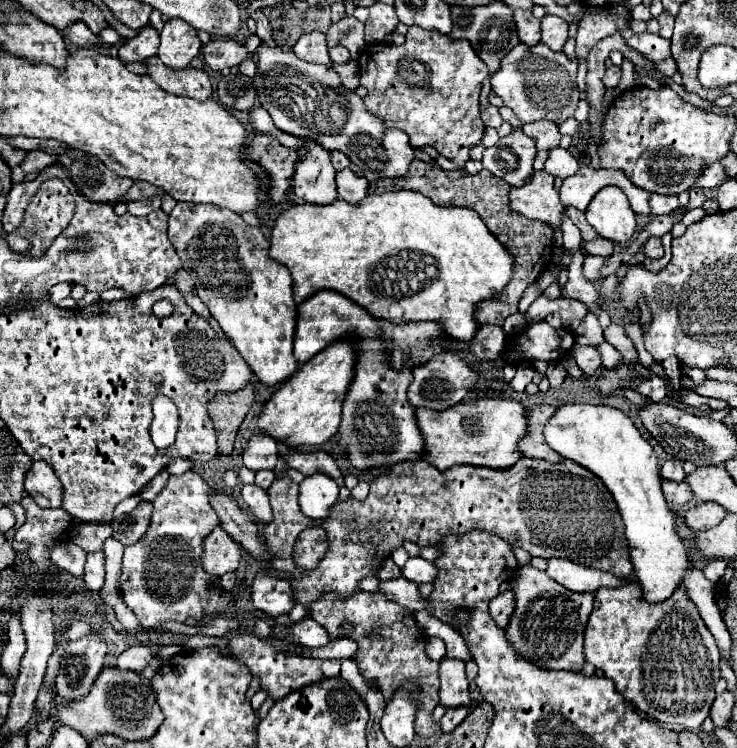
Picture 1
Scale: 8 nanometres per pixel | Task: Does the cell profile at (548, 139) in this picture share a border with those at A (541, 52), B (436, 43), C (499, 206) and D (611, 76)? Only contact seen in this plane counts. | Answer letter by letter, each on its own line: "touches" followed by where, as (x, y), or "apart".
A: touches (541, 119)
B: apart
C: apart
D: apart

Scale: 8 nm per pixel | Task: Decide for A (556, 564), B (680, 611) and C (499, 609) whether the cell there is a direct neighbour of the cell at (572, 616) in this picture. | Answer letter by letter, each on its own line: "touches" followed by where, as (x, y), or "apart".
A: touches (565, 587)
B: touches (584, 628)
C: touches (514, 607)

